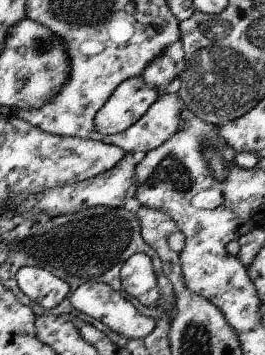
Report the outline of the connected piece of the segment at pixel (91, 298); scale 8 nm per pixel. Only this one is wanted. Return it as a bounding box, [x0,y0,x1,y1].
[70,282,155,338]

